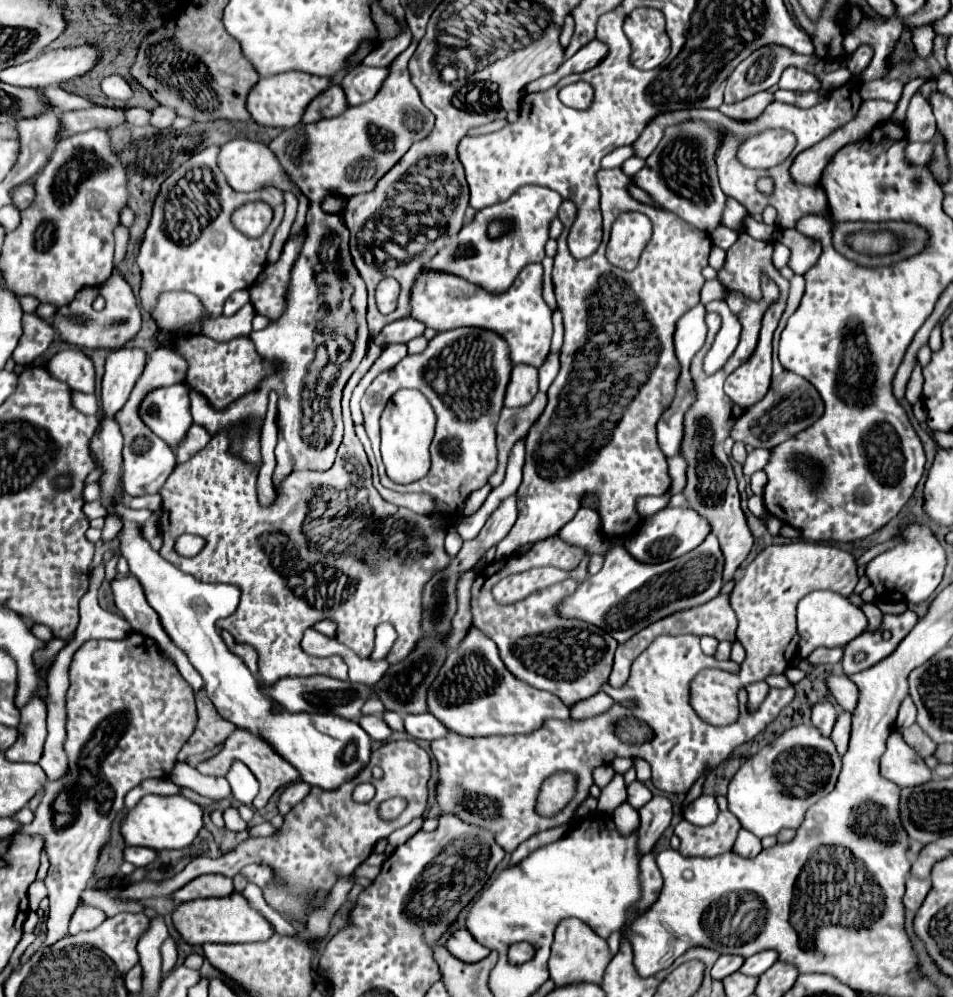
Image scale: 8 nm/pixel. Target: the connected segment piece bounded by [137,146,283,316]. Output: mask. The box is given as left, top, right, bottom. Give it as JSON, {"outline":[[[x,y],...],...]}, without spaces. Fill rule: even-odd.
{"outline":[[[209,146],[183,162],[161,186],[149,226],[143,234],[137,264],[141,268],[141,304],[149,312],[157,296],[165,290],[185,290],[195,294],[211,316],[223,312],[223,302],[235,290],[247,290],[267,264],[267,250],[283,220],[283,192],[265,186],[255,192],[235,192],[217,168],[217,146]],[[263,200],[273,208],[273,220],[259,238],[239,234],[229,218],[245,202]]]}

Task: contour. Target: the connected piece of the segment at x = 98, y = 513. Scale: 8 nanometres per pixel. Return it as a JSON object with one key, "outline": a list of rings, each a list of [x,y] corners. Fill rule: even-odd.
{"outline":[[[100,501],[86,503],[83,507],[83,511],[89,519],[107,516],[107,509]]]}

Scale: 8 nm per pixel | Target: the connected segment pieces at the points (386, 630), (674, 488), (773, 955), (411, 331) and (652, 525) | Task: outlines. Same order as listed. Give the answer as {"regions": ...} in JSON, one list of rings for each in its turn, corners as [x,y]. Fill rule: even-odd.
{"regions":[[[[381,624],[381,626],[377,628],[375,648],[373,648],[373,652],[371,652],[371,656],[369,656],[369,658],[371,658],[371,660],[381,660],[381,658],[385,658],[385,656],[387,656],[387,652],[391,650],[391,646],[393,646],[395,638],[397,638],[395,628],[393,628],[391,624]]],[[[667,458],[669,464],[669,474],[671,474],[671,486],[669,486],[669,494],[677,494],[683,490],[685,486],[685,460],[683,458]]],[[[765,950],[765,952],[759,952],[751,958],[747,958],[745,964],[739,968],[739,972],[745,976],[761,976],[767,968],[773,966],[773,962],[777,962],[777,952]]],[[[405,316],[403,320],[397,320],[397,322],[387,324],[387,326],[379,332],[379,336],[373,338],[373,342],[375,342],[377,346],[387,346],[387,344],[395,344],[395,342],[403,342],[403,344],[405,344],[405,342],[409,342],[411,338],[421,336],[423,330],[425,330],[425,326],[423,326],[419,320],[415,320],[413,316]]],[[[663,508],[655,516],[641,522],[639,530],[627,540],[625,548],[639,562],[659,564],[659,562],[679,558],[679,556],[687,554],[689,550],[697,548],[709,534],[709,530],[711,530],[709,522],[705,518],[701,518],[699,514],[695,514],[695,510],[691,510],[691,508]]]]}

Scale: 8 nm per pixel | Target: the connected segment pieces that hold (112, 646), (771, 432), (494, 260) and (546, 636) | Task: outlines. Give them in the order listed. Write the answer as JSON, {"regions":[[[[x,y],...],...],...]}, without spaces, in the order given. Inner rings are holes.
{"regions":[[[[131,632],[129,636],[125,636],[123,640],[87,640],[73,656],[71,664],[69,664],[69,680],[71,680],[71,686],[69,686],[69,692],[67,692],[67,738],[65,738],[65,752],[67,752],[67,758],[69,758],[69,770],[65,776],[61,776],[59,780],[47,780],[43,784],[43,800],[39,804],[39,808],[35,810],[35,820],[27,826],[21,826],[19,832],[27,832],[27,834],[41,834],[45,838],[45,848],[47,848],[47,854],[49,854],[49,872],[47,872],[47,878],[45,878],[45,884],[47,884],[47,890],[49,890],[49,916],[47,916],[47,938],[45,938],[45,946],[51,946],[55,944],[57,940],[69,936],[69,920],[71,920],[71,914],[75,912],[75,906],[79,904],[79,894],[91,884],[91,878],[93,878],[93,868],[95,868],[95,862],[99,858],[99,850],[103,848],[103,844],[109,840],[109,828],[111,828],[111,822],[115,816],[119,816],[119,812],[123,810],[123,798],[125,794],[135,788],[139,782],[147,780],[147,778],[167,778],[173,770],[173,766],[177,764],[177,754],[181,750],[181,746],[189,740],[189,736],[193,734],[195,730],[195,724],[197,724],[197,710],[195,710],[195,696],[191,692],[191,686],[181,678],[179,670],[175,668],[175,664],[171,662],[165,662],[161,658],[161,650],[159,646],[155,646],[155,642],[147,636],[141,636],[141,634],[135,634]]],[[[773,352],[773,382],[769,392],[763,400],[759,400],[755,406],[751,406],[739,422],[731,430],[733,440],[741,440],[751,448],[775,448],[787,438],[795,436],[797,432],[811,426],[815,420],[819,420],[823,414],[823,400],[805,378],[785,370],[777,358],[777,352]]],[[[521,186],[507,202],[499,202],[499,204],[493,204],[493,206],[479,210],[475,214],[473,222],[463,226],[459,230],[459,234],[423,266],[421,272],[439,270],[439,272],[447,272],[447,274],[457,274],[459,278],[463,278],[475,286],[483,286],[483,290],[487,290],[491,294],[503,294],[505,290],[509,290],[509,286],[513,284],[515,276],[521,272],[523,266],[533,264],[533,262],[541,262],[545,258],[545,242],[549,240],[549,224],[553,218],[557,218],[557,210],[559,210],[561,202],[563,202],[563,198],[559,198],[559,194],[553,192],[551,188]],[[491,222],[511,222],[511,230],[497,236],[497,238],[489,238],[487,226]]],[[[555,534],[535,542],[523,554],[513,554],[487,564],[477,574],[471,586],[471,626],[483,630],[483,634],[487,634],[497,644],[503,664],[511,674],[515,674],[515,678],[521,678],[537,690],[547,690],[555,694],[569,708],[579,700],[597,694],[601,686],[609,680],[613,668],[613,654],[619,644],[615,642],[615,638],[611,638],[605,630],[597,626],[589,626],[581,620],[563,620],[557,616],[555,606],[577,588],[577,582],[573,578],[537,590],[535,594],[523,598],[523,602],[515,602],[513,606],[497,604],[491,594],[491,588],[507,574],[517,574],[537,566],[555,566],[563,568],[565,572],[571,572],[585,556],[589,556],[587,550],[567,544]]]]}

